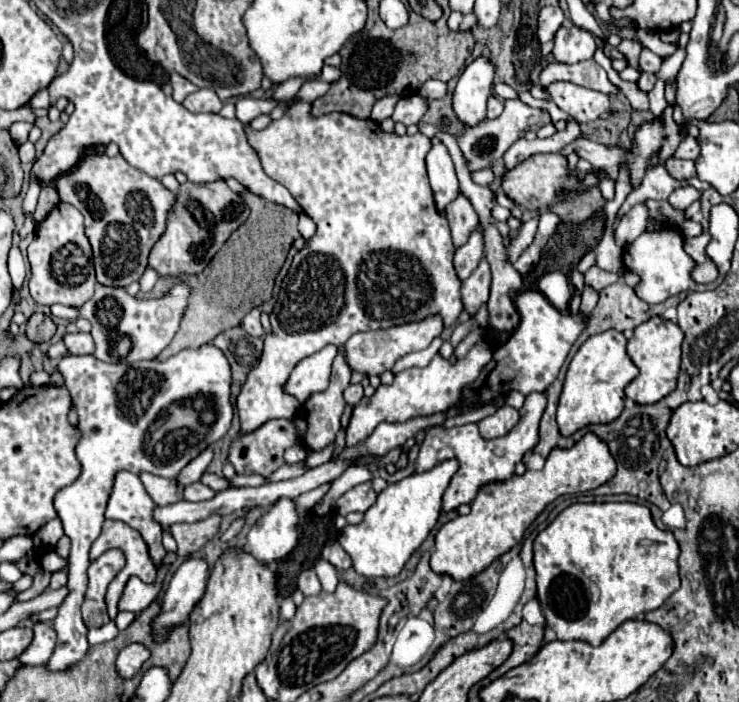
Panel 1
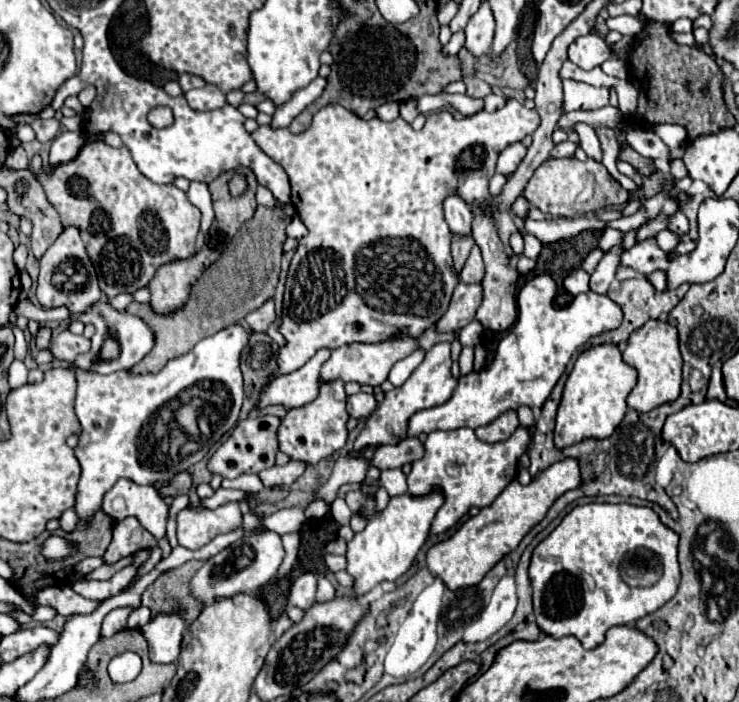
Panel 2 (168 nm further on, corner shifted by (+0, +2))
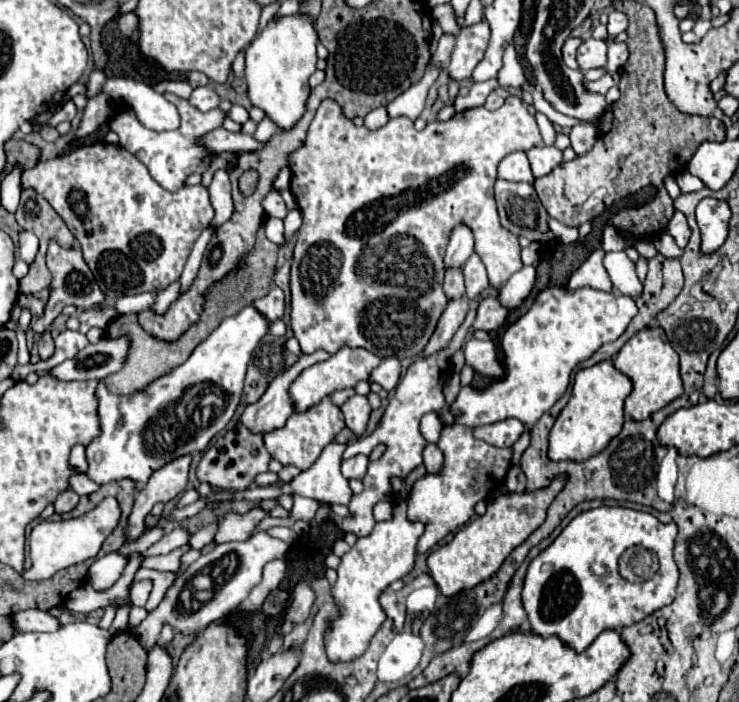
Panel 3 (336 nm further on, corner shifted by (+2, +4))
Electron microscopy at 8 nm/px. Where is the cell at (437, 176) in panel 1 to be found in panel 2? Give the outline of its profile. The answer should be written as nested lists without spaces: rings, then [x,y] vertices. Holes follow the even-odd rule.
[[[457,194],[447,196],[443,202],[443,210],[445,210],[445,220],[453,234],[471,232],[471,210],[463,198],[459,198]]]

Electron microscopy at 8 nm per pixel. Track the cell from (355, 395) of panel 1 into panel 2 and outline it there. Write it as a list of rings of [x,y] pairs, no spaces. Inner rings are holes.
[[[357,392],[353,396],[347,398],[347,412],[353,418],[365,418],[375,410],[377,402],[373,398],[373,394],[365,394],[365,392]]]

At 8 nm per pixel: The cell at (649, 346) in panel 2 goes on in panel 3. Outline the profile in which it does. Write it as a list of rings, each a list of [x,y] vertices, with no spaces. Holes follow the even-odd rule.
[[[645,328],[637,332],[615,356],[613,366],[631,378],[633,392],[625,400],[625,412],[633,420],[645,420],[653,412],[661,410],[675,398],[683,394],[683,382],[679,376],[679,356],[669,346],[669,340],[665,338],[665,332],[661,328]]]

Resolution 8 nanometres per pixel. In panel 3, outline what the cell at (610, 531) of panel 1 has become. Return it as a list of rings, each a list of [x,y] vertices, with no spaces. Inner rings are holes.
[[[601,506],[595,510],[581,512],[555,538],[555,542],[529,564],[523,586],[523,606],[529,616],[531,630],[539,636],[559,636],[569,648],[573,648],[575,652],[583,652],[603,630],[621,630],[625,626],[637,624],[655,610],[671,604],[677,594],[677,580],[679,580],[679,570],[673,562],[675,536],[677,526],[673,522],[663,524],[647,512],[637,512],[621,506]],[[631,546],[643,546],[657,554],[659,570],[655,572],[655,580],[629,582],[623,576],[619,576],[617,562],[621,554]]]

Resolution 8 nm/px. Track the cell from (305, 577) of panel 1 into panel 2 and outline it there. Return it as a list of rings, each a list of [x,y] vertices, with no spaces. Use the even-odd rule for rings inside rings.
[[[311,572],[301,574],[291,586],[289,600],[293,606],[299,606],[301,610],[305,610],[315,602],[315,590],[317,590],[317,576]]]

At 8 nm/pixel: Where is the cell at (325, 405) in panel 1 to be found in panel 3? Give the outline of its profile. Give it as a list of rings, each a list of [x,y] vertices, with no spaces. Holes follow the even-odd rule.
[[[323,398],[317,406],[309,408],[307,412],[291,414],[287,418],[287,424],[281,430],[273,430],[273,432],[265,434],[263,440],[265,440],[265,448],[271,454],[271,458],[279,460],[283,466],[293,464],[299,470],[307,470],[319,458],[323,448],[329,442],[333,442],[335,434],[341,432],[343,426],[345,426],[345,422],[343,422],[341,410],[335,404],[331,404],[329,398]]]

